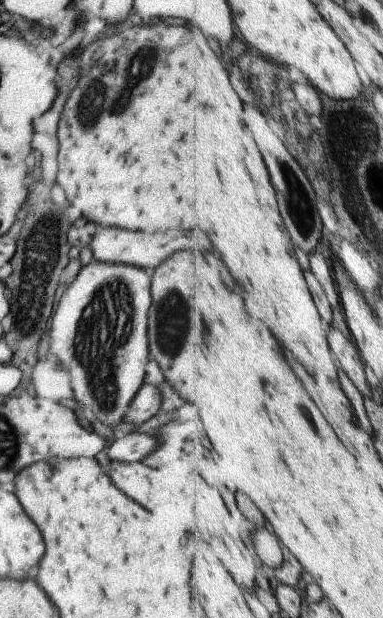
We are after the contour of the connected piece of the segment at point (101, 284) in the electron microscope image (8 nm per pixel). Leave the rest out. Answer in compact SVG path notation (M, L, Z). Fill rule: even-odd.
M92 259L88 265L82 265L52 315L49 357L68 367L72 376L74 398L90 408L108 427L117 427L119 423L124 422L124 415L130 403L144 383L146 365L152 358L146 327L149 324L150 305L150 277L144 269L136 269L134 265L124 263L102 263Z

